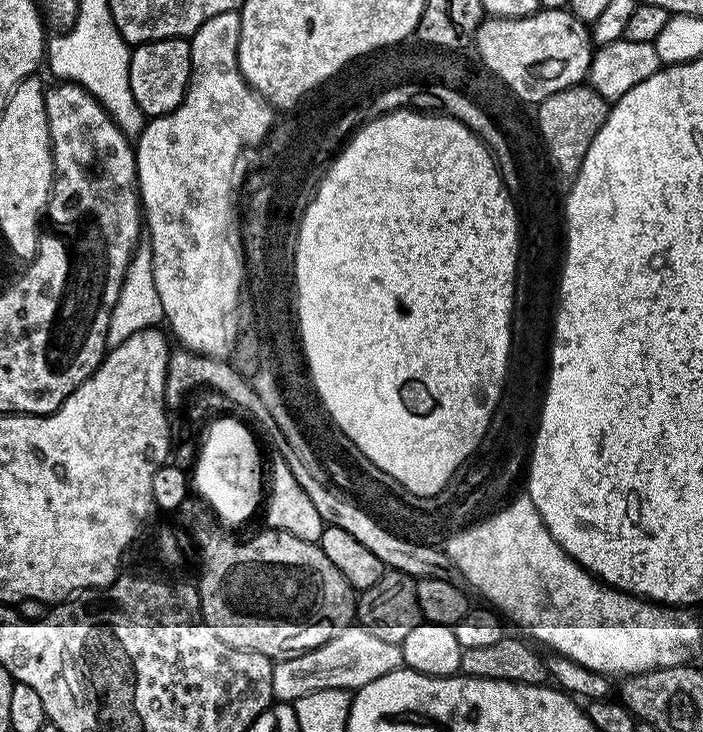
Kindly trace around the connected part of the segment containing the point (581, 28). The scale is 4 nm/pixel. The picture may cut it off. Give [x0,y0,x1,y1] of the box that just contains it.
[475,8,594,106]

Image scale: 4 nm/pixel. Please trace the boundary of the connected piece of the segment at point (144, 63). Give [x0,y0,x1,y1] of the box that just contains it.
[128,36,191,117]

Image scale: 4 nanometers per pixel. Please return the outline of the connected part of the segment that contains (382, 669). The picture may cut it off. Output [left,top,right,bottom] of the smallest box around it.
[272,622,404,702]

